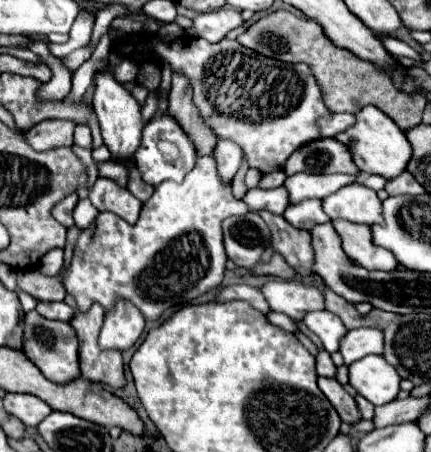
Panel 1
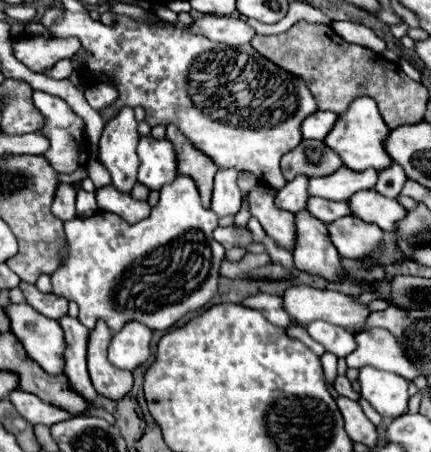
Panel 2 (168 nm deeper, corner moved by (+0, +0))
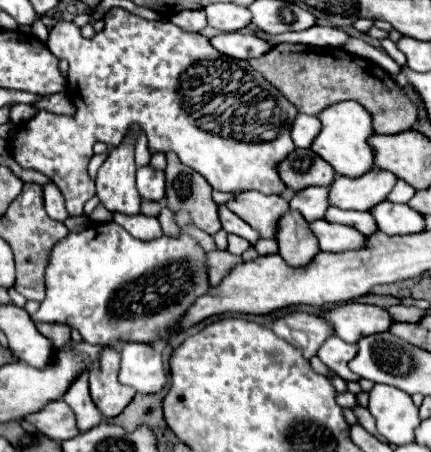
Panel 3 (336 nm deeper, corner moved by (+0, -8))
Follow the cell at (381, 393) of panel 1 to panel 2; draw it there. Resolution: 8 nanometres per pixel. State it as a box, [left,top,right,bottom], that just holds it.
[359,368,409,418]

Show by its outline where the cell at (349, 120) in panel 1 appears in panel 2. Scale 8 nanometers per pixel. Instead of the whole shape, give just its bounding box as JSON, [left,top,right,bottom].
[301,112,339,140]

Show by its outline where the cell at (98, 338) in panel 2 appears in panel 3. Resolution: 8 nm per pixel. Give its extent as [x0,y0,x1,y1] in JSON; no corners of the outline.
[89,348,135,418]

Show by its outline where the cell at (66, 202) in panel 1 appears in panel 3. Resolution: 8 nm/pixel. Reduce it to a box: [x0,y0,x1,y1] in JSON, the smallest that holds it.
[43,184,69,222]

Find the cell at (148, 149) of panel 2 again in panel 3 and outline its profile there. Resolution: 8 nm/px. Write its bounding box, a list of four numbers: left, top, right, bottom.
[137,166,165,202]

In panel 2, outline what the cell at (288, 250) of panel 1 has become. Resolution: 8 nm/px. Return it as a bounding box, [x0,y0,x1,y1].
[249,186,297,252]

